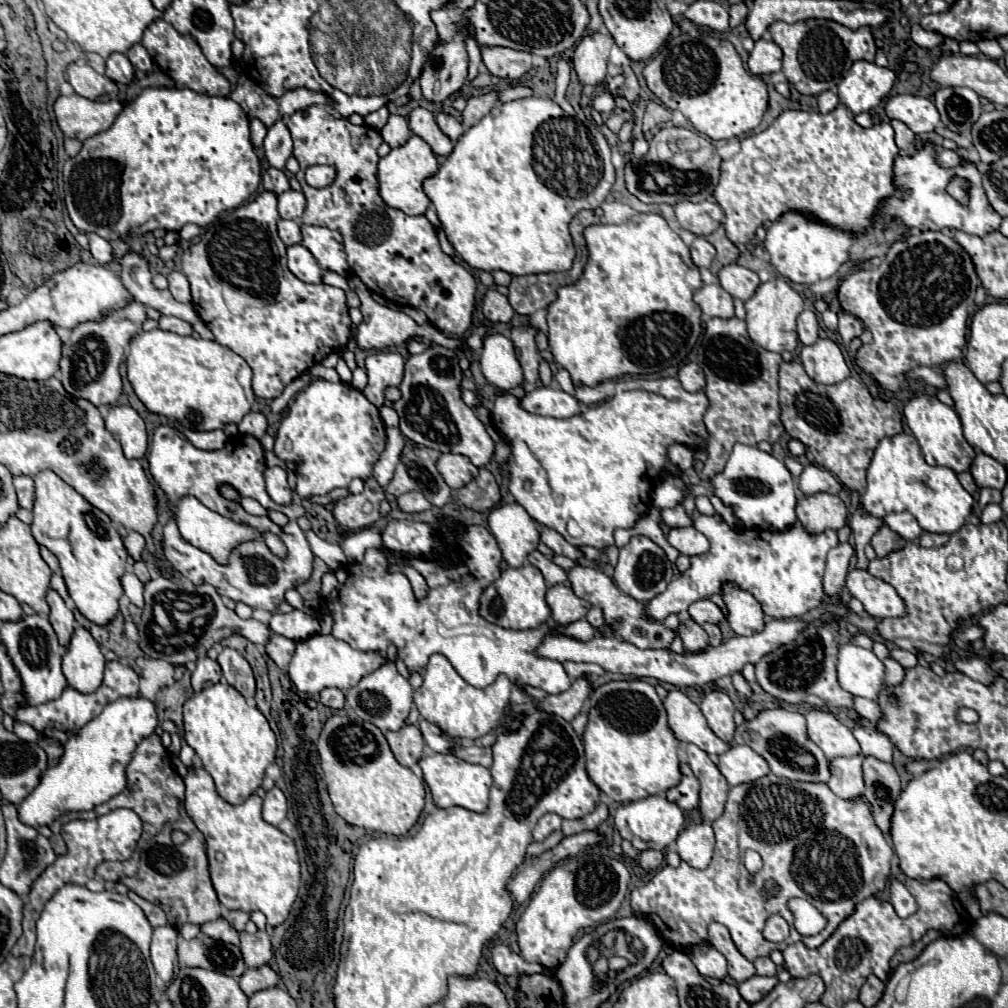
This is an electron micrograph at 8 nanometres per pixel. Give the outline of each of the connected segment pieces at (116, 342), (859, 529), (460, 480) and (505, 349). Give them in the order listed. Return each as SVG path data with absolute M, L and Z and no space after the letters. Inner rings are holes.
M132 298L124 308L104 316L100 322L84 322L72 330L62 330L62 360L60 360L60 380L66 392L72 398L86 398L92 404L114 404L122 392L122 380L118 374L120 362L124 358L124 348L130 338L140 332L142 322L146 320L146 306Z
M862 508L856 510L856 514L850 520L850 528L854 532L854 548L856 548L856 566L858 568L866 568L868 558L864 556L864 546L870 542L870 538L874 536L874 532L882 526L882 520L872 518L872 516L864 516Z
M440 454L436 468L442 474L444 482L454 490L464 486L478 474L478 468L462 454Z
M490 334L484 338L480 366L486 380L496 388L510 390L522 384L522 370L514 356L514 344L502 334Z

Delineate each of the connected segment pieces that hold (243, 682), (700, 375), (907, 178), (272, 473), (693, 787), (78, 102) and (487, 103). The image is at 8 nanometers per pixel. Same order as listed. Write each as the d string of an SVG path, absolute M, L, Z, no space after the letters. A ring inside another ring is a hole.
M224 648L218 656L218 664L220 664L222 674L228 680L228 684L234 686L248 702L252 702L256 686L254 686L252 668L246 662L246 658L232 648Z
M690 362L690 364L682 366L678 370L678 380L682 382L684 390L688 390L688 392L698 392L698 390L702 390L706 386L704 372L696 362Z
M926 140L912 156L908 154L898 154L894 160L894 184L896 190L900 192L898 196L888 196L880 208L878 214L874 216L874 224L872 230L890 230L892 224L886 220L886 216L894 218L894 222L906 226L906 228L918 228L918 230L962 230L968 234L976 234L976 236L986 236L988 232L994 232L1000 228L1002 224L1002 216L988 204L988 196L984 196L984 188L982 188L982 174L976 168L974 162L966 162L966 164L958 164L954 168L942 168L938 164L938 154L936 154L936 144ZM952 176L964 176L968 178L974 186L970 188L970 202L968 206L960 206L954 198L950 198L950 194L946 192L948 180Z
M280 466L264 470L266 492L276 504L290 504L292 502L292 488L286 480L286 472Z
M680 764L682 780L678 786L670 788L666 792L666 798L670 802L676 802L682 810L694 810L698 806L698 778L692 774L688 764Z
M78 94L60 96L54 102L54 114L60 130L66 138L88 140L104 130L108 130L123 108L121 100L92 102Z
M490 90L482 96L468 98L468 104L462 112L462 124L464 126L474 126L496 102L498 102L498 90Z

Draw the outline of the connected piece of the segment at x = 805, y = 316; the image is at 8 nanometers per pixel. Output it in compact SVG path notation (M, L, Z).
M804 310L798 316L798 338L802 344L814 344L818 340L818 318L812 310Z

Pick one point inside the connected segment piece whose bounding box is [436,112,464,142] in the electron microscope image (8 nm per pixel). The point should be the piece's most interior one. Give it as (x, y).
(448, 124)

